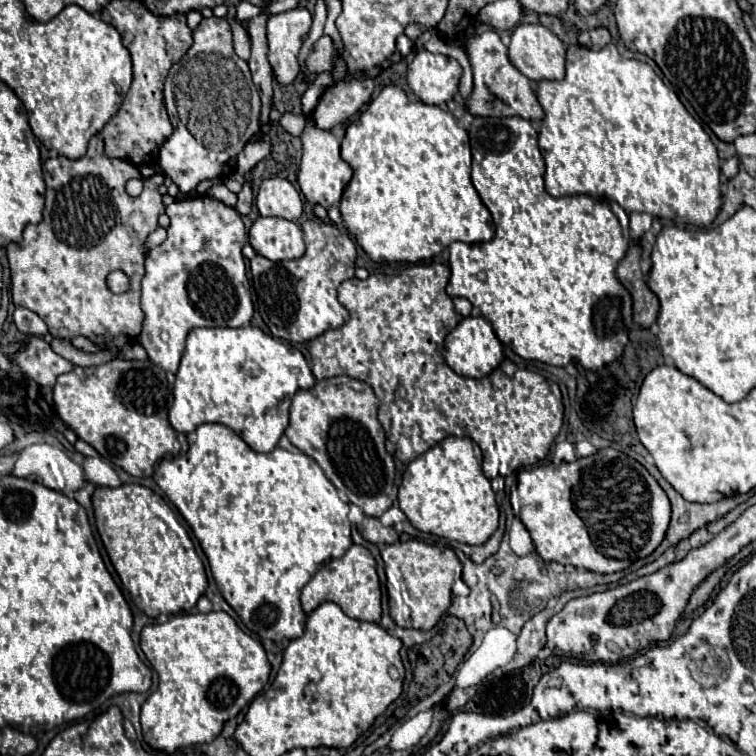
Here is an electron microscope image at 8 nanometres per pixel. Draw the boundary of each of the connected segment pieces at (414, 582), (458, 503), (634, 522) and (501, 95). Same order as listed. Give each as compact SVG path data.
M417 539L399 541L381 549L385 564L390 616L399 627L431 629L451 605L455 571L462 569L453 549L439 549Z
M445 437L413 459L399 487L399 507L413 527L467 545L485 543L499 523L499 509L489 479L481 471L481 449L469 437Z
M613 447L599 449L587 459L577 459L573 465L545 463L520 470L510 490L510 503L529 529L543 561L571 563L595 573L619 573L631 563L649 557L661 545L671 521L671 503L661 485L639 461Z
M493 29L483 31L481 35L471 35L465 43L471 69L473 69L473 91L467 99L467 111L475 117L511 117L519 115L529 121L541 121L543 109L531 89L531 81L511 65L507 57L507 47L501 43L499 35Z

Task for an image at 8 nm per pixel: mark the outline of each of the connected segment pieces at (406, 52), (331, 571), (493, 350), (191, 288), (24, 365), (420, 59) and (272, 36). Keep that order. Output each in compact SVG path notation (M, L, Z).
M399 35L399 37L397 37L397 53L399 53L403 59L407 59L407 57L413 53L413 47L415 47L415 43L413 43L407 35Z
M351 545L343 557L325 563L315 573L315 577L305 585L301 593L301 605L307 615L325 601L337 603L343 609L343 613L349 615L351 619L371 621L371 623L381 621L381 589L375 571L375 559L363 545Z
M469 315L469 317L463 317L459 321L459 325L445 337L445 361L457 375L481 379L481 377L487 377L493 369L497 369L501 365L503 347L495 335L491 323L485 317Z
M189 199L189 201L173 201L165 213L171 219L167 229L167 239L149 251L145 261L145 277L141 283L141 309L145 313L143 329L139 335L139 343L149 355L149 361L161 365L165 371L175 373L185 351L187 333L195 327L243 327L253 317L253 301L249 293L249 279L245 271L245 259L241 255L243 245L249 241L247 229L243 225L241 215L213 199Z
M27 337L23 343L25 347L17 351L11 361L41 387L53 387L59 375L75 367L71 361L57 355L43 337Z
M417 51L407 67L407 83L425 105L441 105L453 99L459 87L461 65L447 55Z
M295 7L291 11L285 11L285 13L277 13L277 15L271 15L269 21L267 21L267 39L269 39L269 63L273 67L273 73L275 73L275 79L281 83L281 85L289 85L295 81L295 77L301 73L301 67L299 67L299 49L311 29L311 13L305 9L305 7Z

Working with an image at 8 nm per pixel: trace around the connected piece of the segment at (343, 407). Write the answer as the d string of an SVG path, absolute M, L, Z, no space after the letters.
M349 375L317 381L311 389L295 393L291 403L291 419L285 429L289 441L313 457L327 479L367 515L381 517L393 505L395 463L385 451L385 433L377 421L379 399L373 389Z

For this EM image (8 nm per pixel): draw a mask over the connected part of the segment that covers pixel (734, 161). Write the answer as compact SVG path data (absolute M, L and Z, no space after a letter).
M732 156L721 164L721 173L726 179L731 179L739 172L740 162L738 157Z

